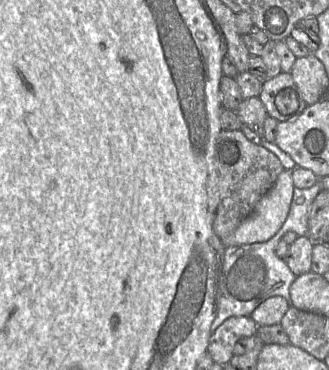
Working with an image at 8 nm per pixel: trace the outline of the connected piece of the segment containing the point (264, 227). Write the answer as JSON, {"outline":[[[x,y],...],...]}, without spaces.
{"outline":[[[285,169],[271,190],[258,202],[252,214],[242,221],[226,240],[223,240],[226,248],[271,239],[287,219],[294,188],[292,171]]]}

